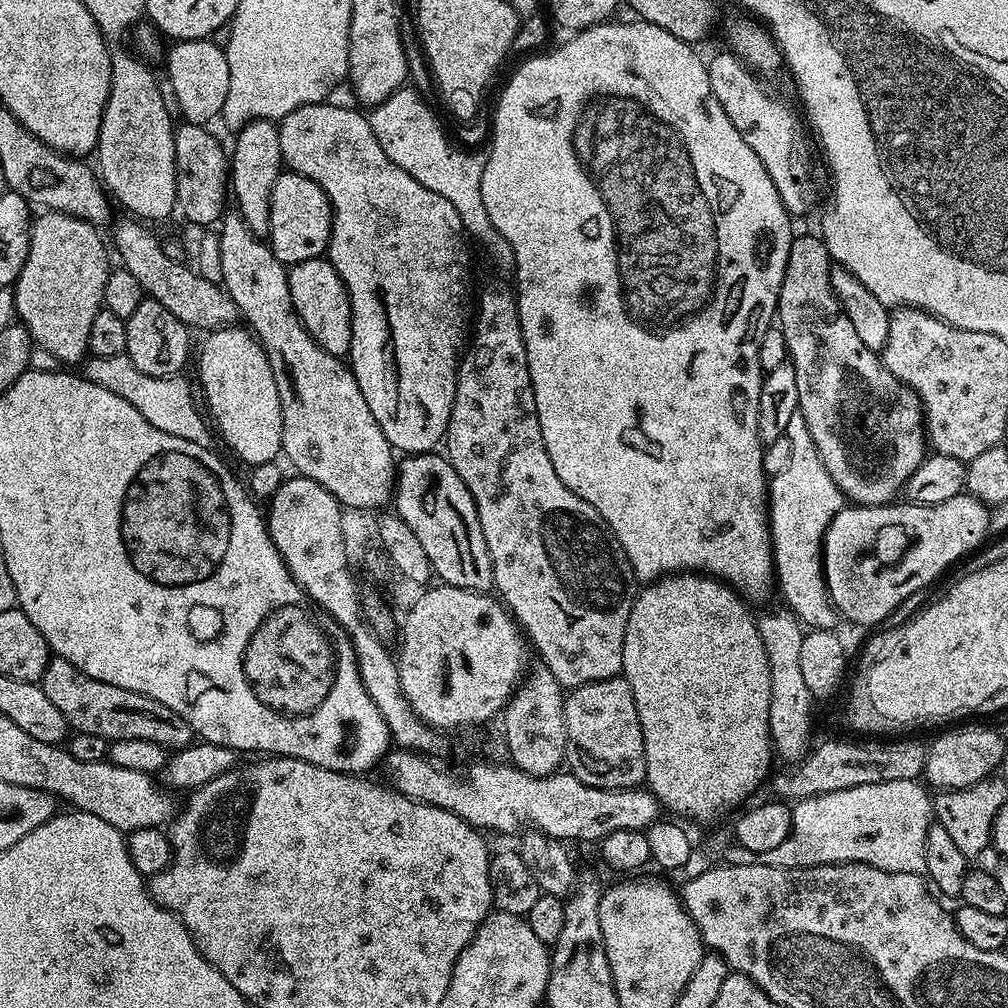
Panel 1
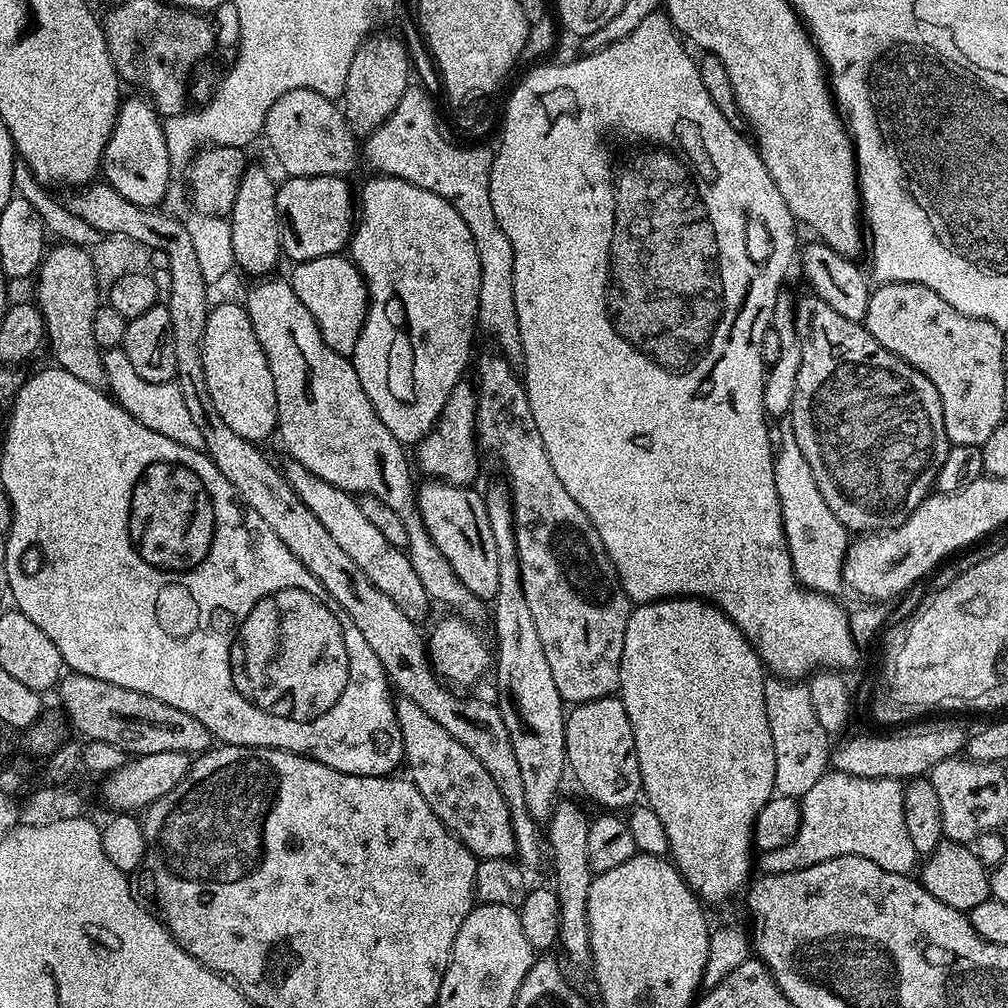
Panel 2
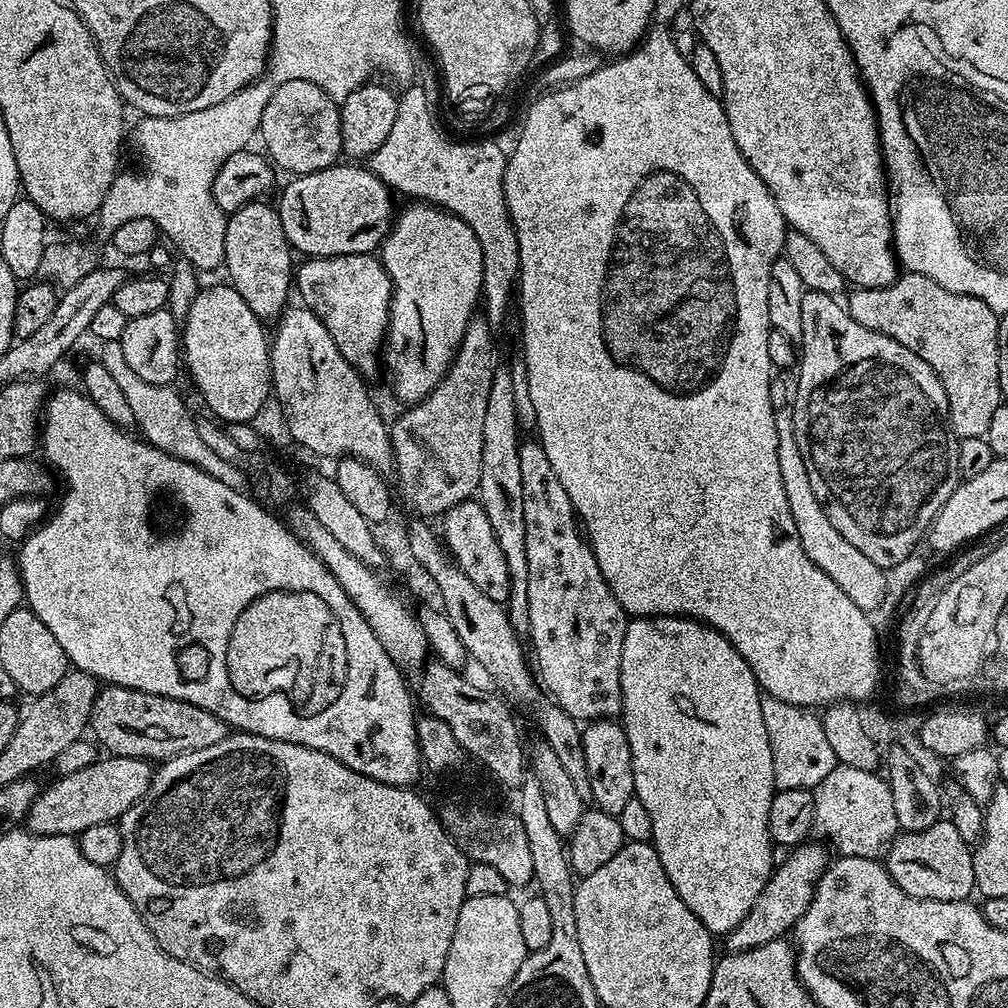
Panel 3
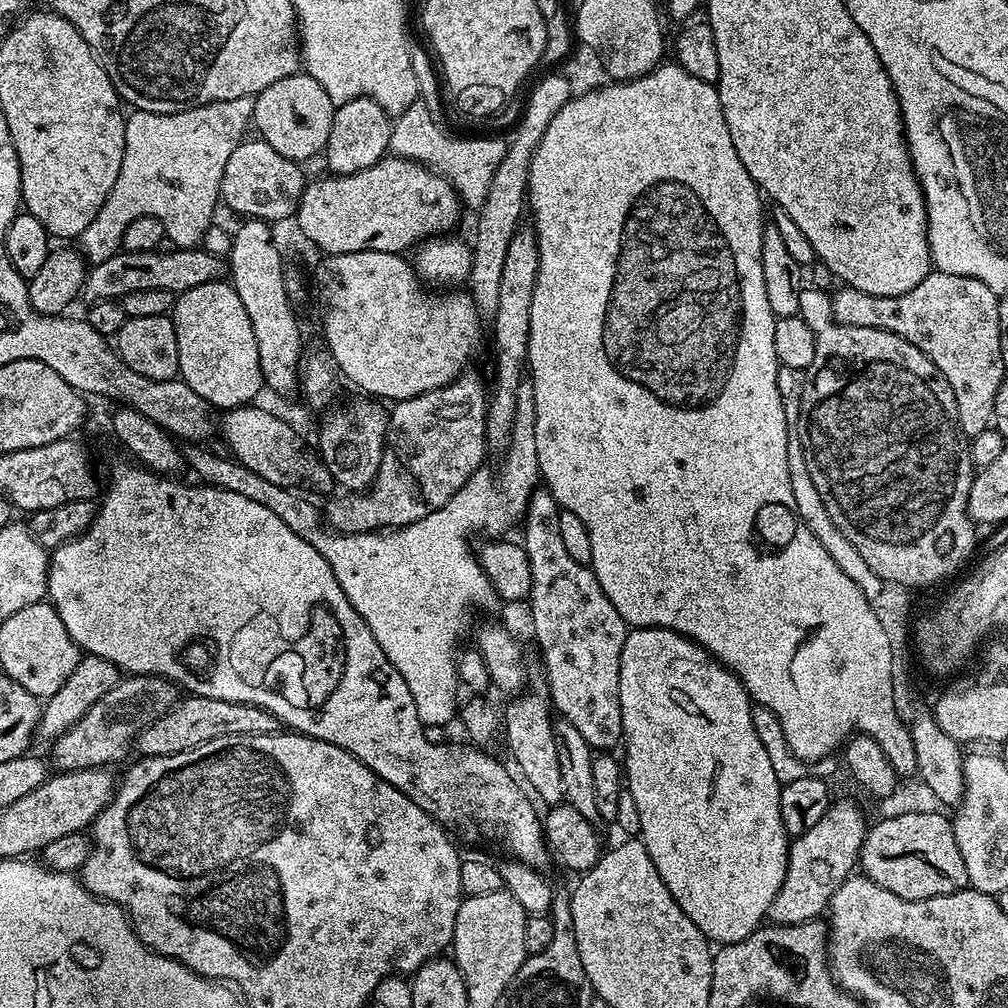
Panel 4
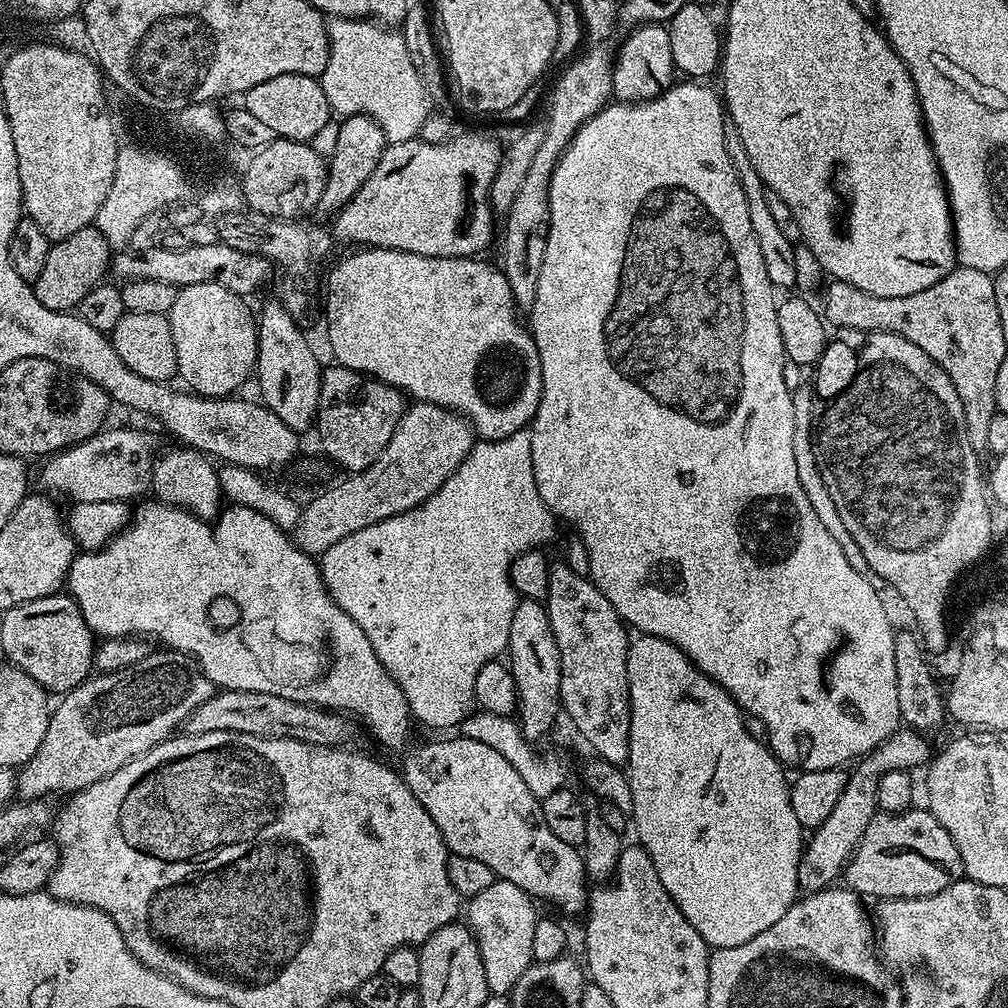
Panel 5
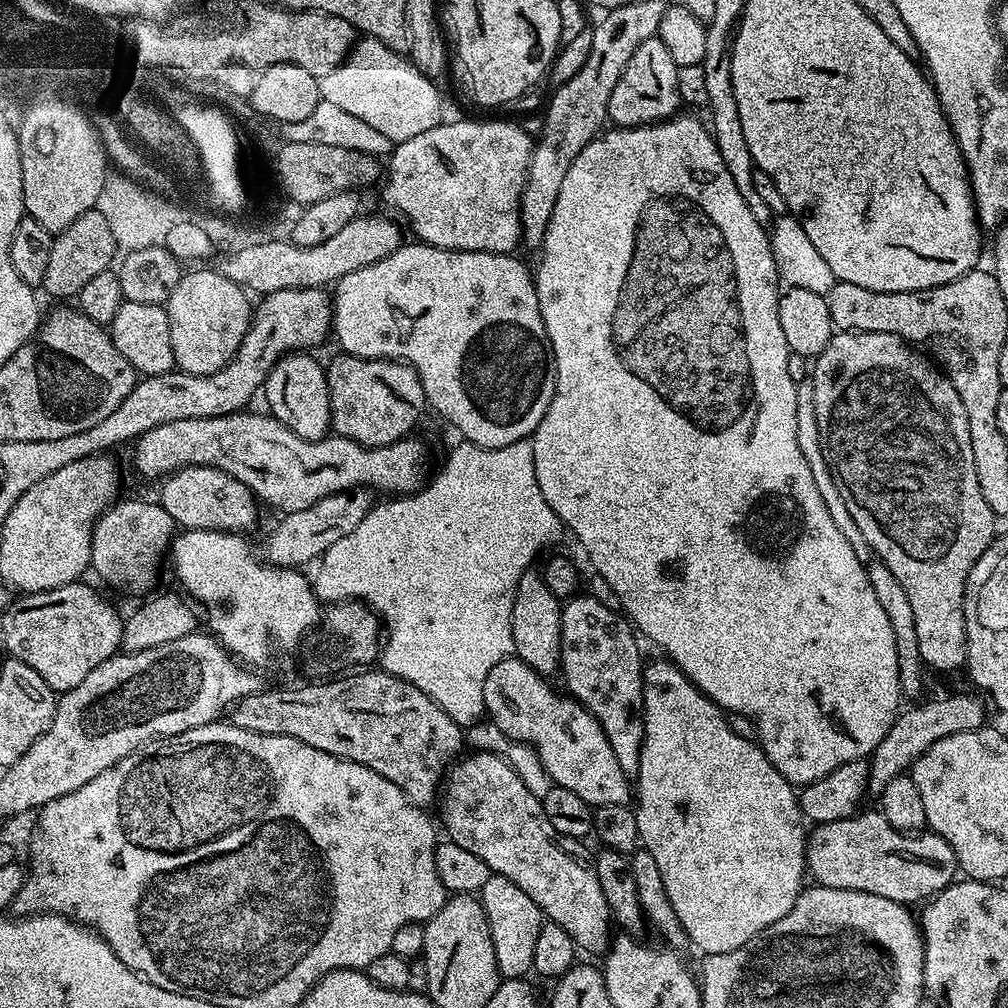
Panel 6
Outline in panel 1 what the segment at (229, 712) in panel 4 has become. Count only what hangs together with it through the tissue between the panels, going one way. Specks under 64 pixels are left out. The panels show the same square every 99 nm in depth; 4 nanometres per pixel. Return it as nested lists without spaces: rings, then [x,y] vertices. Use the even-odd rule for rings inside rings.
[[[49,659],[42,687],[46,698],[58,706],[62,718],[66,718],[69,729],[86,734],[98,734],[109,742],[126,738],[146,738],[146,742],[158,742],[158,746],[179,750],[193,743],[192,727],[184,721],[182,714],[174,714],[170,706],[154,702],[134,690],[114,686],[110,682],[95,680],[86,675],[69,660]]]

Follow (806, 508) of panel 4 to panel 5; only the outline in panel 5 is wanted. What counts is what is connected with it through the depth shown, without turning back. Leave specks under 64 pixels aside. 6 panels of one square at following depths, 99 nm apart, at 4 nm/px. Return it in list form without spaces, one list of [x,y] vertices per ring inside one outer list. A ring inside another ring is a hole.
[[[811,383],[795,385],[792,388],[792,401],[794,402],[794,462],[798,466],[798,482],[802,482],[802,490],[806,490],[806,498],[810,498],[810,506],[814,506],[814,514],[818,514],[822,526],[826,526],[826,531],[834,537],[834,542],[838,542],[838,546],[842,546],[842,554],[846,554],[846,562],[850,562],[850,566],[854,566],[854,570],[858,570],[858,574],[862,574],[862,578],[866,578],[866,582],[870,582],[870,586],[879,589],[882,584],[880,576],[874,574],[874,570],[870,570],[870,562],[866,562],[866,557],[862,554],[858,542],[854,542],[854,538],[850,538],[850,530],[846,530],[842,518],[838,518],[838,510],[834,507],[833,500],[830,499],[830,490],[826,490],[826,482],[822,482],[822,470],[818,470],[818,462],[814,458],[814,446],[812,445],[813,399],[814,388]]]

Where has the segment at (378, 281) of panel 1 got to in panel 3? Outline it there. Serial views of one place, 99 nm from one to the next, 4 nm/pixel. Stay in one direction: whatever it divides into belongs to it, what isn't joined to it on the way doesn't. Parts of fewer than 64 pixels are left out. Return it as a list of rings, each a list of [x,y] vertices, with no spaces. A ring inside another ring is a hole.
[[[301,80],[282,82],[272,91],[270,102],[266,102],[266,106],[262,110],[258,136],[261,141],[264,139],[264,144],[268,147],[267,155],[281,173],[283,173],[282,171],[292,172],[288,174],[297,177],[328,168],[341,159],[344,151],[342,126],[340,125],[340,104],[331,100],[314,82],[302,82]],[[412,202],[409,208],[399,209],[398,215],[393,219],[392,228],[388,231],[388,237],[378,249],[378,259],[383,264],[386,274],[392,283],[392,301],[388,307],[388,326],[386,329],[386,343],[382,349],[382,360],[388,363],[388,372],[392,375],[392,392],[401,400],[401,405],[411,406],[417,404],[419,400],[424,400],[442,382],[442,378],[448,372],[448,367],[452,364],[452,359],[456,356],[457,350],[464,337],[466,326],[470,318],[477,311],[482,297],[482,246],[478,246],[478,238],[462,218],[458,218],[452,212],[445,212],[443,208],[427,202]]]

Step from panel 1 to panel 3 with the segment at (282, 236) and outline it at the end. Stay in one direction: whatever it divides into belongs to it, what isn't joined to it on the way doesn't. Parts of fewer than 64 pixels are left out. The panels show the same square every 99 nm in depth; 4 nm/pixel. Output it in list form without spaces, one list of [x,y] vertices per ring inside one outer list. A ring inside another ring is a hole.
[[[337,162],[317,172],[289,179],[289,184],[285,186],[284,193],[280,196],[278,211],[282,218],[282,230],[286,230],[289,245],[297,253],[305,252],[303,255],[308,258],[372,254],[388,237],[388,231],[392,228],[394,219],[394,208],[392,212],[393,193],[387,184],[383,184],[372,173],[371,168],[367,166],[359,168],[356,164],[359,163]]]

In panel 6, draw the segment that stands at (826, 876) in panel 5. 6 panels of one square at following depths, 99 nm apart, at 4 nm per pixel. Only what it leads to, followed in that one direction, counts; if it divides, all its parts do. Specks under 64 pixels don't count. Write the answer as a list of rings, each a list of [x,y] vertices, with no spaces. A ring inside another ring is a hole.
[[[956,692],[953,696],[942,697],[941,700],[928,700],[925,704],[910,709],[909,712],[908,709],[901,711],[894,726],[886,730],[886,738],[878,742],[868,760],[867,795],[872,798],[879,797],[886,782],[890,782],[893,776],[907,773],[917,758],[930,746],[934,746],[934,742],[954,734],[973,732],[974,729],[981,727],[985,723],[985,701],[979,695],[976,696],[971,696],[968,692]]]

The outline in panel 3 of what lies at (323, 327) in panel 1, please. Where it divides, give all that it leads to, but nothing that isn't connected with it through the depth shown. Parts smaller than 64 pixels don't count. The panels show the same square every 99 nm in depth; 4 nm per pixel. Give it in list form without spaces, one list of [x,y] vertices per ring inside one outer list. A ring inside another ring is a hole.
[[[372,254],[318,256],[303,262],[294,272],[294,288],[304,299],[303,307],[309,308],[330,330],[330,338],[334,338],[342,358],[353,364],[361,376],[371,378],[386,343],[388,307],[392,301],[392,283],[383,264]]]

